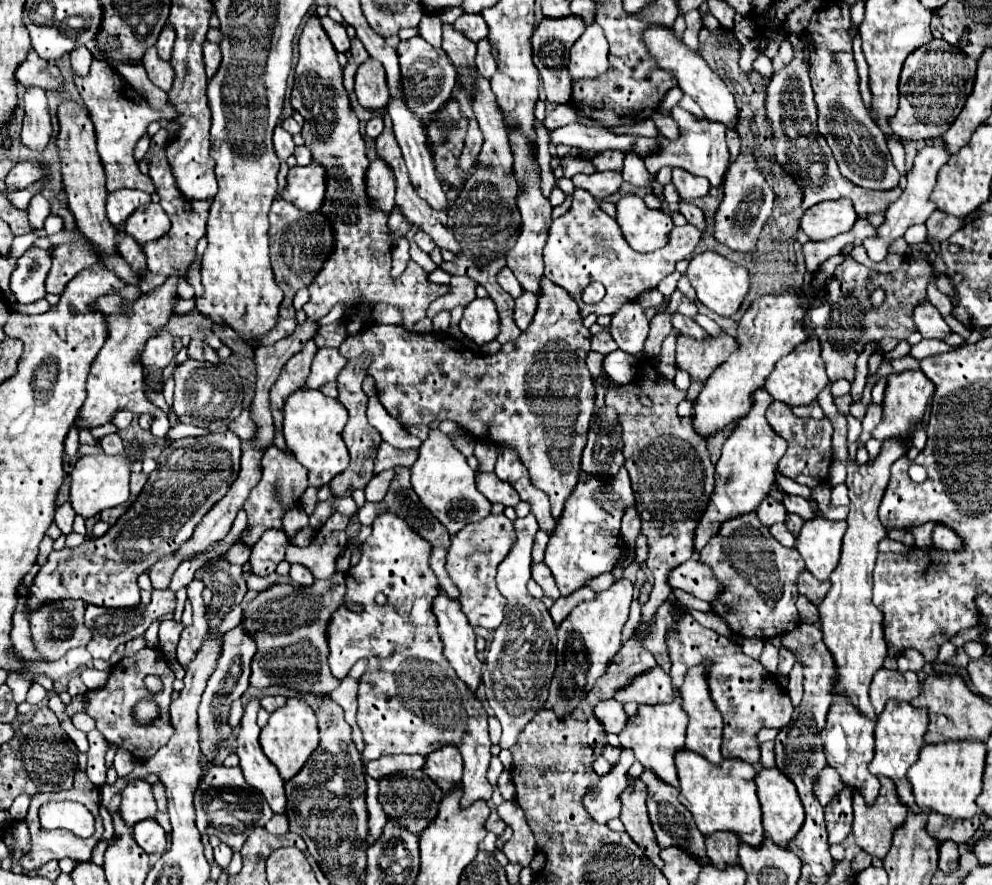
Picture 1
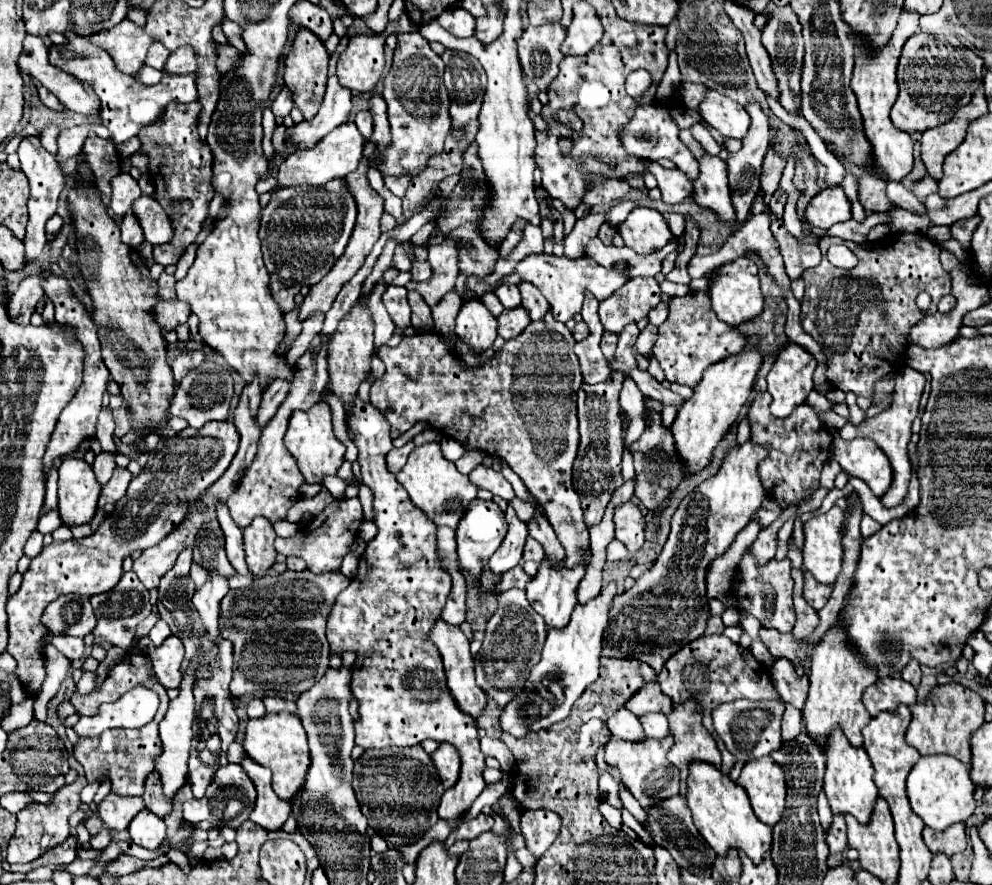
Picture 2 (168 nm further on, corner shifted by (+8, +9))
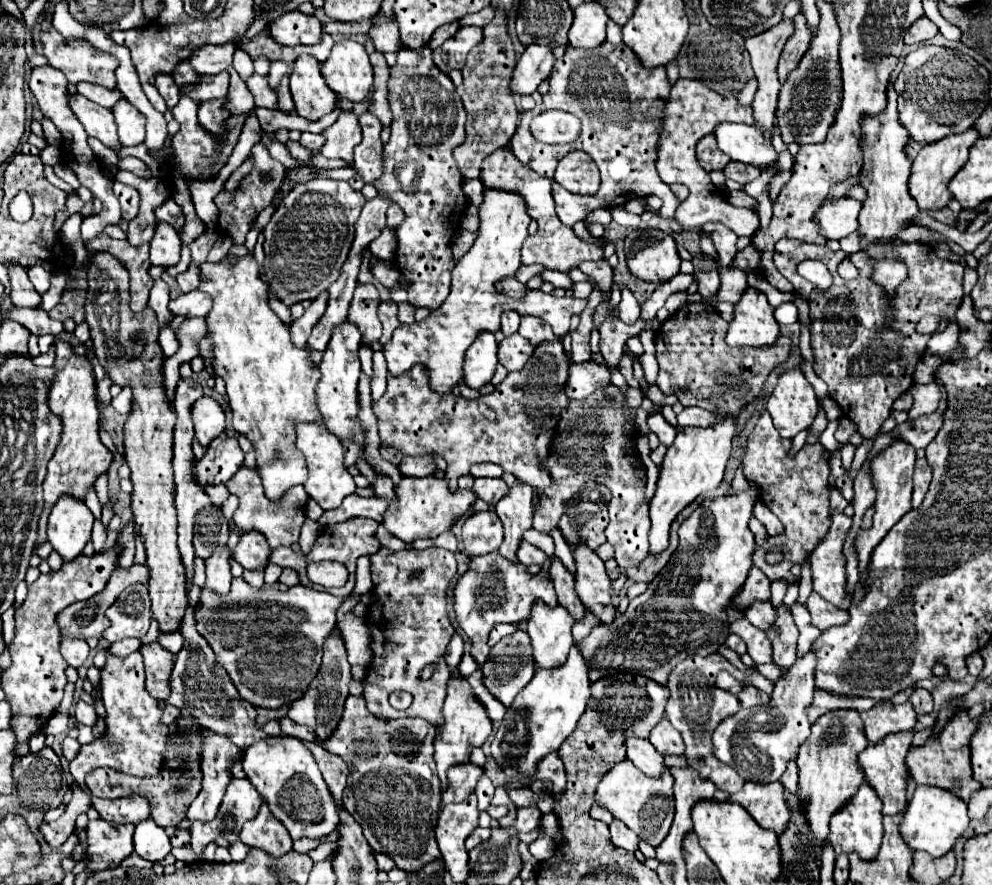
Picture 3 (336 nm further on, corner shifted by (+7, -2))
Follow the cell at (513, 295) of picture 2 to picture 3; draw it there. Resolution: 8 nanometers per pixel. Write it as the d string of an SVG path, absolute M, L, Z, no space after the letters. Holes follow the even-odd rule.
M515 311L503 313L503 317L501 317L501 331L503 331L505 337L509 337L511 333L515 333L519 329L519 319L521 319L521 315L515 313Z

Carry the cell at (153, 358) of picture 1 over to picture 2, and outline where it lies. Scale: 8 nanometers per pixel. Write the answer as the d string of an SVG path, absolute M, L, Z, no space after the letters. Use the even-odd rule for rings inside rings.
M168 300L168 302L158 302L156 304L156 308L152 310L152 318L162 328L162 334L166 336L170 330L184 324L188 320L190 312L192 310L190 310L190 306L186 302Z

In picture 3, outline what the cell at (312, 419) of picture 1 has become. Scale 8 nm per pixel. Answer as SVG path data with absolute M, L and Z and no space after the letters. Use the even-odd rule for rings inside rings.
M301 423L297 427L297 449L305 455L307 459L307 469L309 469L309 479L305 481L305 491L311 499L319 503L321 509L335 509L341 505L341 501L355 493L355 481L349 475L345 467L345 447L343 443L333 435L327 433L327 427L315 425L315 423Z

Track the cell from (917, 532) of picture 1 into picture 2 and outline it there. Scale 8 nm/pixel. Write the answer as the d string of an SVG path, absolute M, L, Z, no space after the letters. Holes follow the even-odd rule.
M906 366L906 368L898 370L898 374L896 374L896 390L894 390L890 408L878 412L872 418L866 418L858 426L854 426L850 422L850 418L848 418L846 426L840 430L840 436L844 440L852 440L854 436L874 440L884 450L884 454L888 456L888 460L890 460L890 464L894 468L894 482L892 482L890 490L882 496L882 504L886 508L902 504L906 494L908 494L908 482L910 482L910 476L912 476L912 466L910 466L910 460L908 460L908 442L910 442L910 436L912 436L910 426L912 426L912 422L914 422L914 418L918 414L918 404L920 404L922 390L924 390L924 374L920 374L920 372L916 372L916 370Z

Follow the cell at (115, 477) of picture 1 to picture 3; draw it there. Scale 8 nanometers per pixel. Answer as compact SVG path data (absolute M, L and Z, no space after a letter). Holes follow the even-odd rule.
M67 495L55 503L49 515L47 539L53 551L63 557L63 563L81 555L83 547L91 539L93 521L95 519L83 501Z

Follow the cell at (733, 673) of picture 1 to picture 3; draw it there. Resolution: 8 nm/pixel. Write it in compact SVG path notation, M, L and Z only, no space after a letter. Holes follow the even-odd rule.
M713 653L709 657L699 657L699 655L689 657L681 665L677 665L677 669L671 673L667 687L671 691L671 697L669 697L667 707L665 707L665 717L681 733L681 737L685 741L687 763L693 769L697 769L697 773L701 777L709 779L717 789L727 791L727 793L737 793L745 781L735 773L735 769L717 761L717 757L713 755L711 733L717 729L717 725L719 725L719 721L723 721L723 717L731 717L743 707L749 709L755 705L767 705L769 695L759 691L757 687L745 683L745 673L739 671L737 667L733 667L721 653ZM723 669L727 669L739 683L743 683L743 689L739 691L739 695L731 695L715 685L715 677Z

